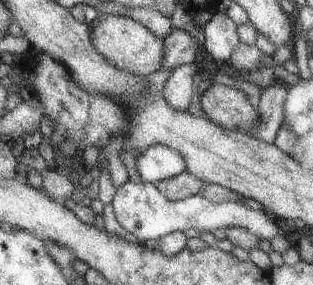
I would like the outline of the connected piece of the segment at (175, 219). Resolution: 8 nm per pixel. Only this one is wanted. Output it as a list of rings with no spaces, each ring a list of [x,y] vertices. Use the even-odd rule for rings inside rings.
[[[127,180],[116,188],[110,204],[119,225],[135,236],[141,244],[145,240],[156,240],[173,231],[183,231],[190,234],[194,230],[212,232],[216,228],[226,229],[231,227],[245,228],[245,230],[249,230],[250,234],[256,235],[256,238],[265,238],[268,241],[275,236],[283,236],[291,244],[294,244],[295,236],[281,232],[279,226],[275,224],[274,218],[265,211],[253,210],[234,202],[213,204],[211,200],[204,198],[201,193],[171,201],[167,200],[155,188],[154,183],[134,183]]]

